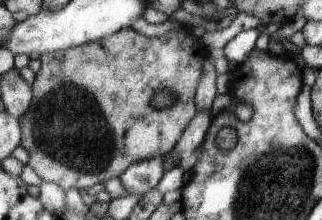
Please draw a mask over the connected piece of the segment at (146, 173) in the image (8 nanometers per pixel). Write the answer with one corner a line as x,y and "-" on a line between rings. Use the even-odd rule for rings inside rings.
152,157
130,165
118,178
124,186
127,196
143,195
156,188
164,176
162,157

